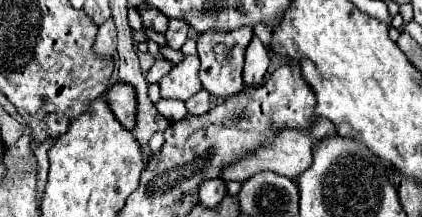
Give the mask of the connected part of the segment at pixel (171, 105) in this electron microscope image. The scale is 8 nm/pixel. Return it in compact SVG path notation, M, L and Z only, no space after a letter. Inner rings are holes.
M159 100L155 106L167 120L173 120L173 122L187 116L187 106L183 100Z

